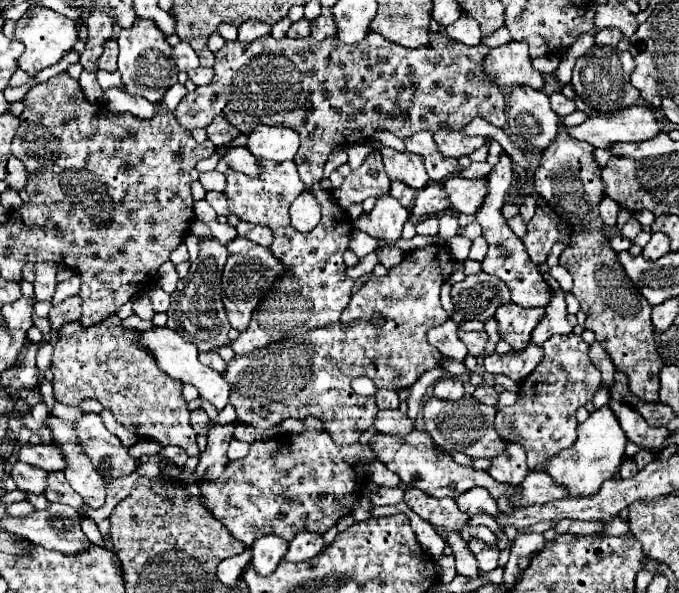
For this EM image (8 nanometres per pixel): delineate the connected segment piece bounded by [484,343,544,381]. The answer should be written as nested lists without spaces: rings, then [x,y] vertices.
[[[530,343],[528,349],[524,349],[524,353],[506,353],[506,355],[486,355],[484,359],[484,369],[492,375],[502,373],[514,381],[522,381],[524,377],[528,377],[528,373],[532,373],[532,369],[536,369],[536,365],[542,361],[544,357],[543,348],[540,345]]]

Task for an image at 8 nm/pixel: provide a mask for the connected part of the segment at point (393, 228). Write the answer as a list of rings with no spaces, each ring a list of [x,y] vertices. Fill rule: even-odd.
[[[382,195],[376,199],[376,205],[368,215],[358,217],[356,227],[376,239],[392,243],[400,239],[400,231],[408,221],[408,217],[410,217],[408,209],[402,207],[398,199],[394,199],[392,195]]]

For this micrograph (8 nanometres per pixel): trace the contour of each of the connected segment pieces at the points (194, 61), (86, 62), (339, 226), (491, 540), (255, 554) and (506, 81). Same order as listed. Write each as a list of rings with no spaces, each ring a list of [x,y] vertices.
[[[180,41],[180,43],[174,47],[174,51],[172,51],[172,59],[176,61],[176,65],[178,65],[180,71],[190,71],[190,69],[200,67],[198,55],[194,53],[194,49],[192,49],[186,41]]]
[[[96,9],[86,19],[86,27],[88,27],[88,43],[86,43],[86,51],[80,55],[80,63],[84,65],[84,69],[96,71],[94,65],[96,57],[100,57],[104,41],[110,39],[114,33],[114,17],[102,9]]]
[[[260,161],[264,165],[264,177],[248,177],[244,173],[238,173],[234,169],[226,171],[226,197],[230,205],[230,213],[238,215],[242,221],[268,225],[274,233],[274,243],[270,245],[270,251],[286,265],[290,271],[290,277],[280,281],[276,289],[272,289],[260,305],[252,313],[250,327],[240,333],[236,341],[230,343],[236,357],[252,355],[256,349],[264,349],[276,339],[292,337],[308,333],[316,327],[326,327],[336,321],[340,321],[340,313],[346,309],[354,281],[344,271],[344,251],[350,241],[352,233],[352,221],[344,209],[336,205],[336,201],[322,191],[322,187],[316,183],[310,187],[310,193],[316,197],[316,201],[322,207],[322,219],[310,233],[300,233],[292,227],[288,209],[290,203],[304,193],[306,185],[298,177],[298,169],[294,161],[274,163],[274,161]]]
[[[468,525],[462,529],[462,539],[468,539],[468,537],[478,537],[478,539],[484,539],[488,545],[494,545],[496,547],[496,535],[484,527],[484,525]]]
[[[264,535],[252,543],[252,567],[260,575],[268,575],[276,569],[280,559],[284,557],[288,543],[276,535]]]
[[[510,41],[490,53],[482,61],[484,75],[500,89],[514,85],[530,85],[532,89],[542,89],[544,79],[538,71],[532,69],[532,59],[528,57],[526,41]]]

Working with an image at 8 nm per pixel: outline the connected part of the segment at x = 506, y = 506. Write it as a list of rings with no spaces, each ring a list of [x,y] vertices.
[[[530,471],[520,487],[522,487],[522,499],[512,503],[508,497],[502,497],[498,501],[500,511],[508,513],[514,507],[528,507],[528,505],[534,505],[534,503],[546,503],[546,501],[570,497],[568,489],[558,485],[548,473],[532,473]]]

